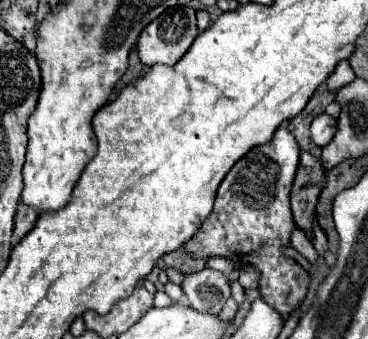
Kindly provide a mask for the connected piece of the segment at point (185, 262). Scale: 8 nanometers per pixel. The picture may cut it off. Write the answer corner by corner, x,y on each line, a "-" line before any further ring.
178,248
176,252
166,254
162,260
164,260
164,264
166,264
168,268
174,268
174,270
182,272
184,276
194,274
194,272
200,272
200,270
204,268
204,264
206,264
204,260
194,260
192,256
188,256
184,248

